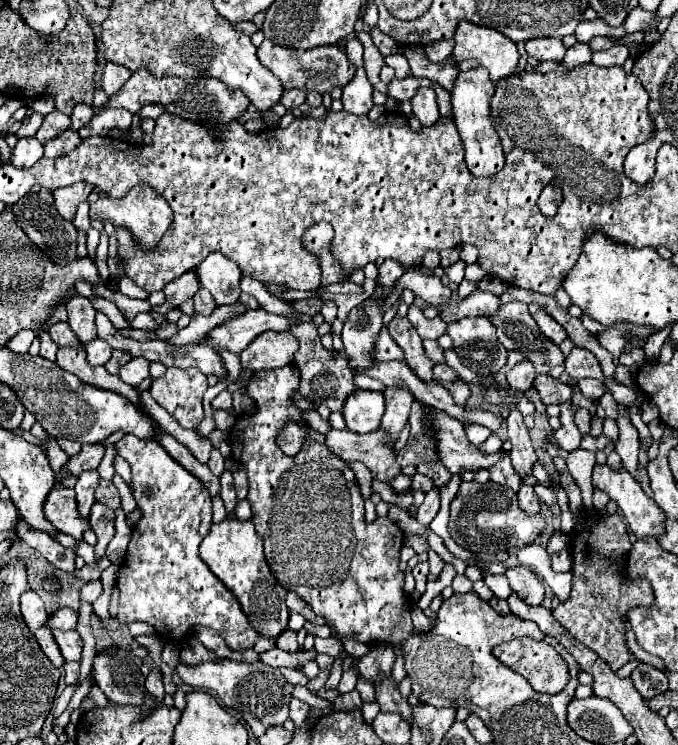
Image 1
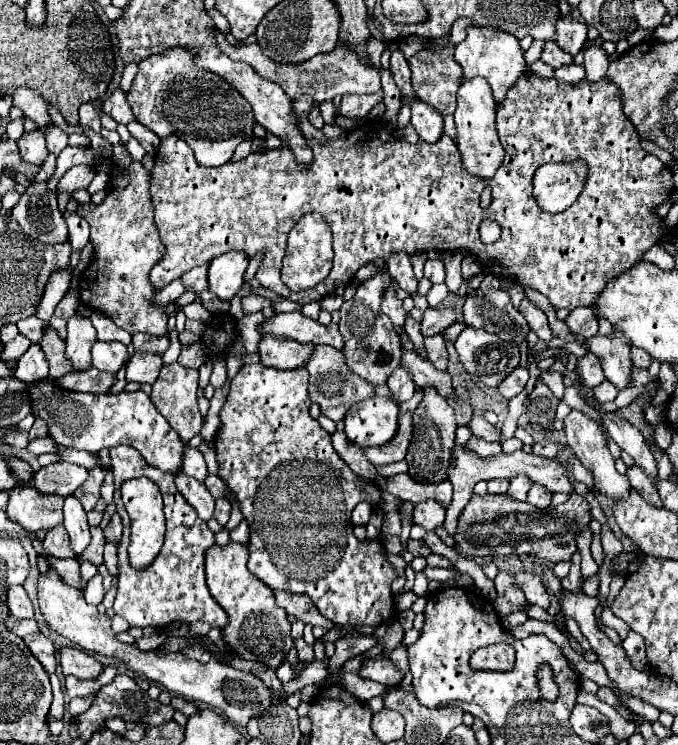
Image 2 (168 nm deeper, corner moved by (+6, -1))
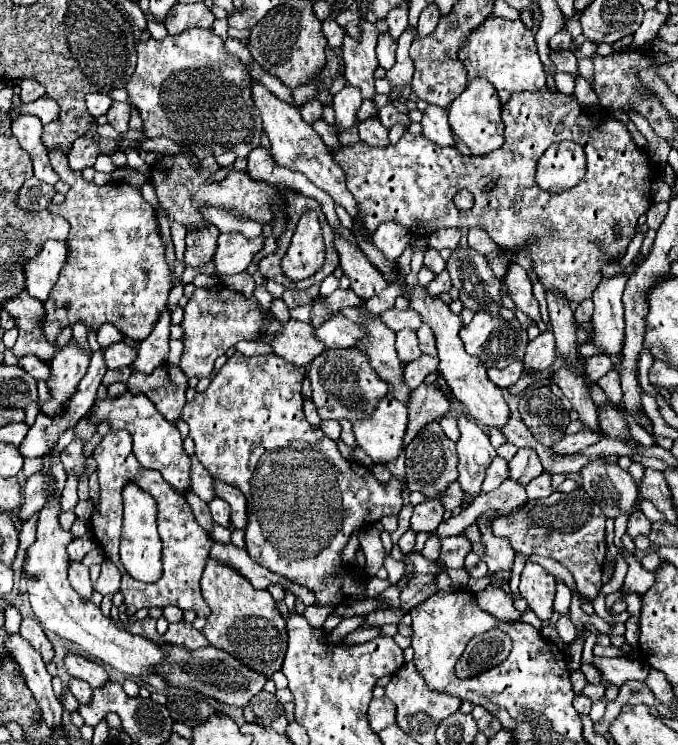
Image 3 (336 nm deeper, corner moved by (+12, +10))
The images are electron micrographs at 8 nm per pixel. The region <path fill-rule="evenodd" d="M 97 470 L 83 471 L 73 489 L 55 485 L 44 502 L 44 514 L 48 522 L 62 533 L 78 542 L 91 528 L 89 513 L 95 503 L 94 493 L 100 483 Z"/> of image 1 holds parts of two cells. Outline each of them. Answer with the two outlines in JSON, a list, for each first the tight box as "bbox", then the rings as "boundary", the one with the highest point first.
[{"bbox":[73,470,100,520],"boundary":[[[97,470],[83,471],[75,487],[73,487],[77,499],[77,512],[83,519],[89,520],[92,504],[95,503],[94,493],[97,484],[100,483],[100,479],[99,471]]]},{"bbox":[44,485,91,542],"boundary":[[[55,485],[44,502],[44,514],[48,522],[62,533],[67,533],[78,542],[91,528],[89,520],[81,518],[77,512],[76,493],[73,489]]]}]

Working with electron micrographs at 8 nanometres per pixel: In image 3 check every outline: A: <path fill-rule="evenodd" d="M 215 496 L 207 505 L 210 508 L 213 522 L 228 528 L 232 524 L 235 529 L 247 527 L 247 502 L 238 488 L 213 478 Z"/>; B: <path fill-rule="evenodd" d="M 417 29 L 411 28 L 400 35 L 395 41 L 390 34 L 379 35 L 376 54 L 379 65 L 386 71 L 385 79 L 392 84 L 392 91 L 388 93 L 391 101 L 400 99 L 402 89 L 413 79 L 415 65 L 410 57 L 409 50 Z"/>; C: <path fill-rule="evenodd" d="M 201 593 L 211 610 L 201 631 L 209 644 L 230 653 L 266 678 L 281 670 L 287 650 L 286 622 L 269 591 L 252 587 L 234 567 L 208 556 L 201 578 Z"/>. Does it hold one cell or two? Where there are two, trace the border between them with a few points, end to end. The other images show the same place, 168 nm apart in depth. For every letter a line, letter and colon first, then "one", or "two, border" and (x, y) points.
A: two, border (215, 496), (217, 495), (229, 506), (231, 523)
B: two, border (397, 41), (394, 51), (395, 62), (388, 70)
C: one

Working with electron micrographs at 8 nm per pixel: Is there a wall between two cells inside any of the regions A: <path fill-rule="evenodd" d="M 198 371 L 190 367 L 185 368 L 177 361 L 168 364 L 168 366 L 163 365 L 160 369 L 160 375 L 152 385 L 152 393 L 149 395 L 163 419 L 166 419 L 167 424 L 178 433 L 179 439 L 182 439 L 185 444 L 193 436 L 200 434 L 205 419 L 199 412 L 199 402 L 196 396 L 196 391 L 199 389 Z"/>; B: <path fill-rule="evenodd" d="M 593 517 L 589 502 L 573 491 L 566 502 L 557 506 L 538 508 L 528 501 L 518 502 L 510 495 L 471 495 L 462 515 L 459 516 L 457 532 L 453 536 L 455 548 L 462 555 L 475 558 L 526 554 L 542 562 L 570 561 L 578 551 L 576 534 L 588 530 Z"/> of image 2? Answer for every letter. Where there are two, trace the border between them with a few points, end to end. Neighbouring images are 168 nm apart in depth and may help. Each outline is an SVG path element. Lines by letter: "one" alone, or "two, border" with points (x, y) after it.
A: one
B: one

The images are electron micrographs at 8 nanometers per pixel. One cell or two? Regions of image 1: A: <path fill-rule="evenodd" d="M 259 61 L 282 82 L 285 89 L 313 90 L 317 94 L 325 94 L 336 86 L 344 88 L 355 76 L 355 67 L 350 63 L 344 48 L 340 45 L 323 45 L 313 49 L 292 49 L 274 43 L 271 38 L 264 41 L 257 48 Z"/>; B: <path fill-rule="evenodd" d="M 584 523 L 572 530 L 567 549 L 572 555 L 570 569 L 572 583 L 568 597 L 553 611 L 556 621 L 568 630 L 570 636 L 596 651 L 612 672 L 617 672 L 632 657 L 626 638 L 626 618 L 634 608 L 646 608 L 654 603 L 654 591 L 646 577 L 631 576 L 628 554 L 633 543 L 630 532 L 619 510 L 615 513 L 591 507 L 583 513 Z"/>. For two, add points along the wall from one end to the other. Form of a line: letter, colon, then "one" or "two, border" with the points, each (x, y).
A: one
B: one

